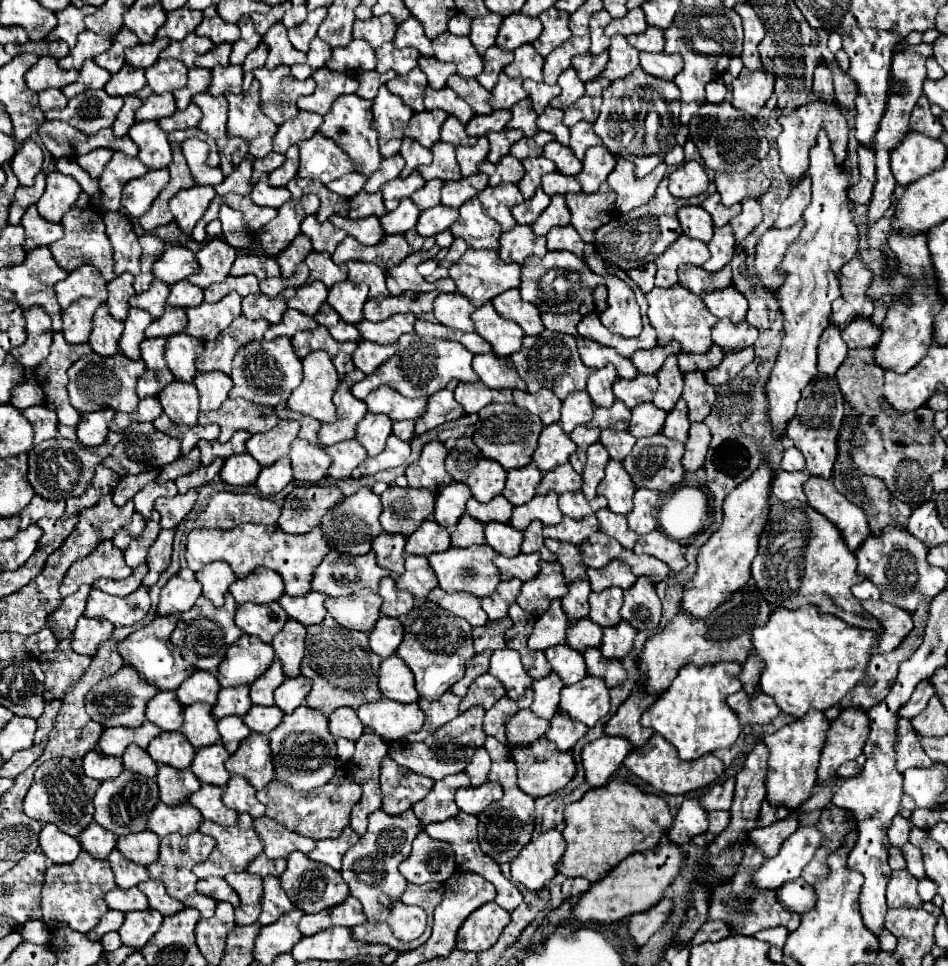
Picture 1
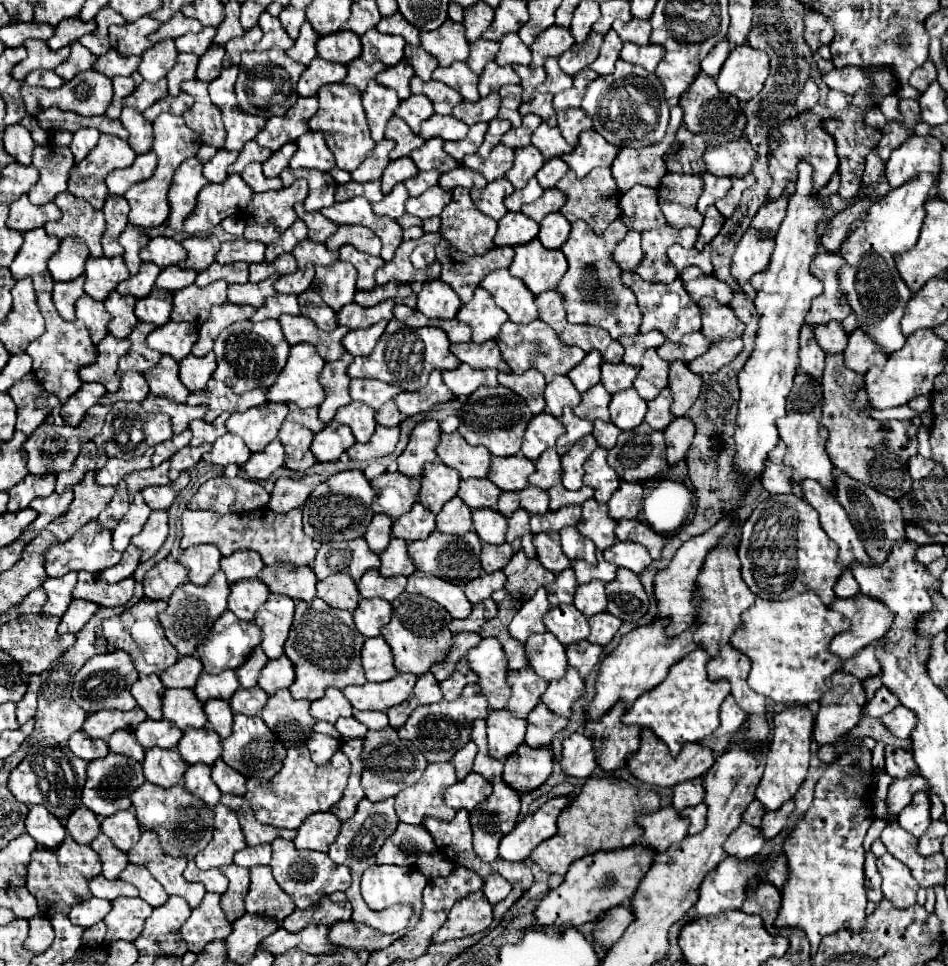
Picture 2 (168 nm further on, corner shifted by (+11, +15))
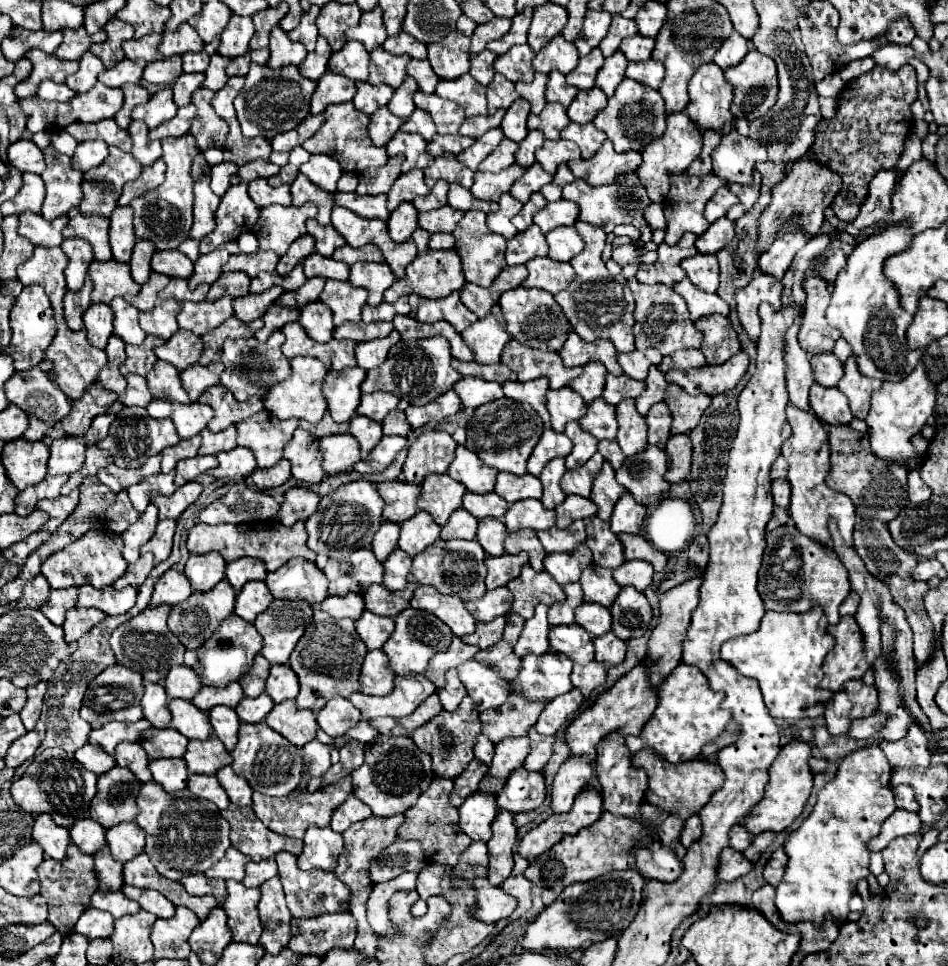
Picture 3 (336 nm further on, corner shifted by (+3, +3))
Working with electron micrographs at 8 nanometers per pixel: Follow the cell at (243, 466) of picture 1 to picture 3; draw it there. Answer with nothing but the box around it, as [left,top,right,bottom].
[209,446,257,478]

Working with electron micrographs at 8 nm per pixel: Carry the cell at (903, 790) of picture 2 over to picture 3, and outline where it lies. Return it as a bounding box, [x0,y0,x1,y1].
[867,810,921,852]

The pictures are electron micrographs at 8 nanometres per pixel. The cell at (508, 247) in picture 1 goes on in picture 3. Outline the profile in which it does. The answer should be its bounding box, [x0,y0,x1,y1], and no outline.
[507,224,549,266]

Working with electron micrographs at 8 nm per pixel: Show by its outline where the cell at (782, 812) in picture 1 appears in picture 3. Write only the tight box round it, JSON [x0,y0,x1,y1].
[729,824,755,852]

